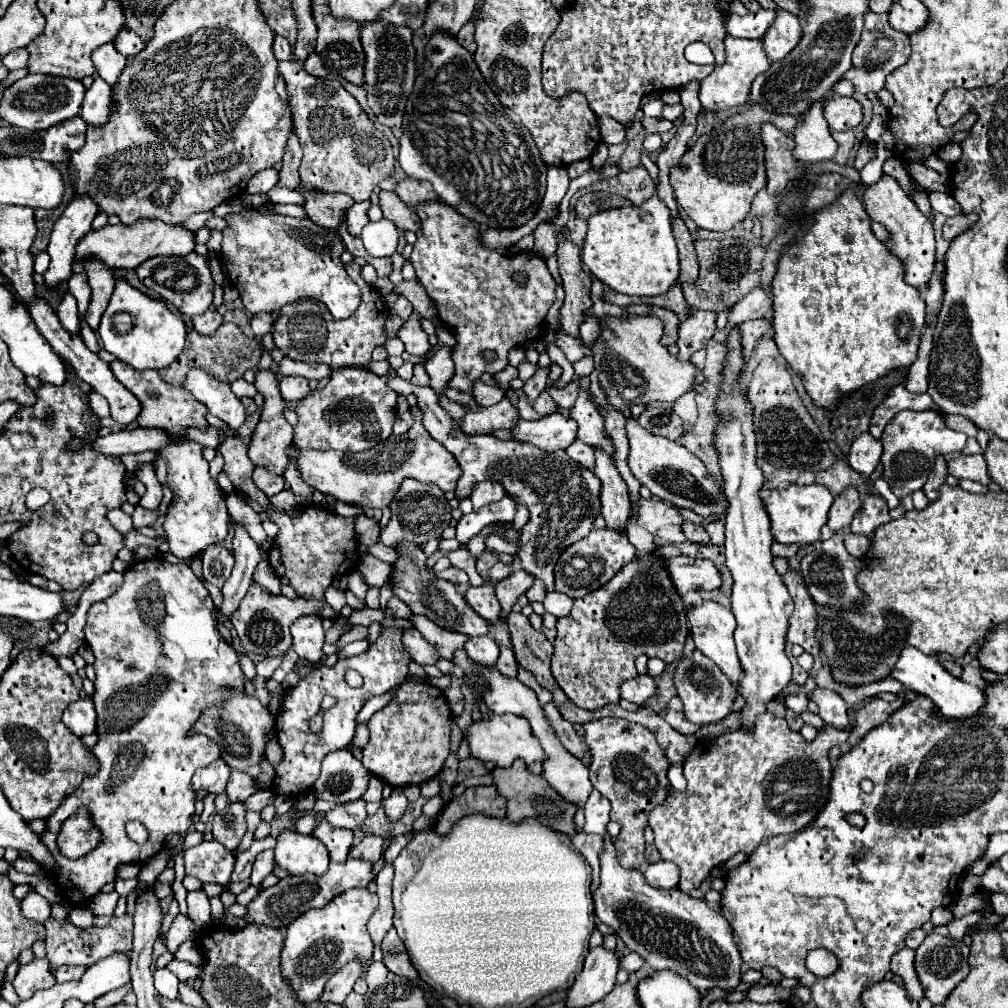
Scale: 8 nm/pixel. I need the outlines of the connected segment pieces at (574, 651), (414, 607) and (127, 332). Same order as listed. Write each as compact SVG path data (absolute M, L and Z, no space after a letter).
M656 554L632 560L604 588L584 596L584 600L574 600L572 612L558 618L552 674L576 706L596 710L618 702L620 684L638 676L634 660L640 654L662 658L666 664L680 660L688 636L688 620L682 598L672 588L660 562L662 558Z
M400 544L396 546L396 552L398 552L398 560L392 564L390 586L394 596L398 596L414 614L424 614L440 628L456 630L466 636L480 636L488 632L488 622L468 606L468 602L456 590L456 586L448 580L440 580L436 572L426 566L428 558L424 554L422 544Z
M118 278L110 304L102 316L98 334L102 340L102 348L118 356L120 362L136 370L160 370L172 364L174 358L184 350L188 326L178 314L170 312L170 308L162 300L150 298L148 294L130 286L126 280Z

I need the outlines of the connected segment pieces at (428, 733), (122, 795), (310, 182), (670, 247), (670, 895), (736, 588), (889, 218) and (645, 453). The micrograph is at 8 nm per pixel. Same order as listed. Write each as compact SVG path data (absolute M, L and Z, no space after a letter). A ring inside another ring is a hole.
M404 682L394 700L368 722L370 742L362 750L364 768L382 782L398 788L432 780L440 774L450 752L450 718L452 712L440 688L428 682Z
M164 558L134 562L124 574L122 588L108 600L98 602L88 610L84 634L88 646L96 656L94 706L98 712L96 732L100 736L92 752L100 762L100 770L94 778L86 778L76 794L68 796L62 802L62 806L46 822L48 832L40 836L40 840L48 846L60 866L60 874L56 874L60 894L72 904L86 902L86 898L96 896L104 884L114 882L114 874L120 864L142 864L150 860L164 848L164 840L168 834L186 834L186 830L190 828L196 798L190 778L198 768L204 768L220 758L220 748L214 740L204 734L190 734L190 730L206 706L220 704L226 698L222 690L224 686L244 686L236 650L222 640L216 624L218 620L214 602L204 584L194 576L192 568L184 562L170 564ZM82 806L92 812L92 818L102 830L104 840L86 858L70 860L60 854L56 846L56 836L64 820ZM132 820L148 824L148 842L138 844L128 838L124 826Z
M296 60L278 62L288 88L294 128L304 152L300 164L302 184L324 192L344 192L356 202L370 200L376 184L394 172L394 154L390 140L360 108L360 104L336 80L322 80L304 72Z
M654 192L652 198L640 206L624 206L610 208L588 218L588 234L582 244L582 264L586 270L596 276L602 284L612 288L614 292L628 296L658 296L664 294L670 286L676 284L678 278L678 250L672 236L670 226L670 210Z
M598 790L590 794L584 812L584 832L598 834L604 842L600 852L600 884L594 892L596 918L608 924L630 952L640 954L650 970L658 972L662 968L670 968L700 992L712 988L736 988L742 976L742 960L732 928L724 916L710 910L702 898L692 898L678 888L656 890L644 880L640 870L620 866L614 838L606 832L610 822L610 802Z
M730 330L728 334L728 368L724 370L724 384L722 384L722 392L718 396L718 416L720 416L720 424L716 428L716 448L720 452L720 468L722 468L722 478L726 484L726 496L728 496L728 510L726 510L726 566L734 578L734 586L732 586L732 612L736 616L736 632L734 632L734 640L736 640L736 650L738 650L738 658L742 662L742 668L746 672L742 684L740 684L740 694L744 696L746 704L742 708L742 724L750 726L754 722L754 718L766 710L766 702L770 702L780 690L784 690L792 678L792 666L790 660L784 654L784 636L788 630L788 618L794 610L792 598L782 582L782 576L776 574L774 566L772 566L772 534L770 534L770 520L768 514L762 506L762 500L758 496L758 490L764 482L760 468L756 466L756 438L752 432L752 408L748 398L740 392L738 388L738 374L740 374L740 366L742 366L742 354L740 354L740 344L738 344L738 332Z
M882 174L876 184L868 186L862 194L862 200L864 200L868 216L874 222L884 224L892 232L892 238L890 238L890 242L886 242L886 248L906 262L906 280L908 280L908 284L914 286L914 288L926 286L928 278L934 270L934 262L936 262L932 224L916 208L916 204L908 198L908 194L902 190L902 186L888 174Z
M630 420L626 424L628 440L630 440L630 454L628 454L628 466L636 480L646 486L654 496L676 504L680 508L694 510L700 516L712 516L712 514L722 514L726 510L724 500L718 496L718 482L706 472L704 464L688 452L682 444L662 438L662 436L652 436L652 432L644 432L636 420Z

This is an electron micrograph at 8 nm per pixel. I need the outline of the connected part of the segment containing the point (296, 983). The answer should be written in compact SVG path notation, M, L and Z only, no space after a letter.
M354 888L354 890L342 892L340 896L336 896L336 900L332 900L332 904L326 904L324 908L318 908L318 910L314 908L312 912L304 912L304 916L298 916L298 920L294 920L286 928L286 940L284 940L284 948L282 948L282 974L290 982L290 986L296 992L300 1002L306 1004L306 1002L318 1000L320 992L324 992L324 986L330 980L330 976L334 976L350 960L356 960L356 958L370 960L372 958L372 940L366 930L366 922L370 920L370 916L376 910L378 910L378 896L368 892L366 888Z

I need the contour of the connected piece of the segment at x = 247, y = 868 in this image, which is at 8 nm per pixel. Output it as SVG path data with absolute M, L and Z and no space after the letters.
M266 836L264 840L254 840L252 846L236 858L236 868L234 868L234 872L232 872L232 880L230 880L228 884L224 884L222 890L230 890L230 886L232 886L234 882L248 880L256 856L258 856L262 850L266 850L266 848L274 848L274 846L276 846L276 838L272 838L272 836Z

